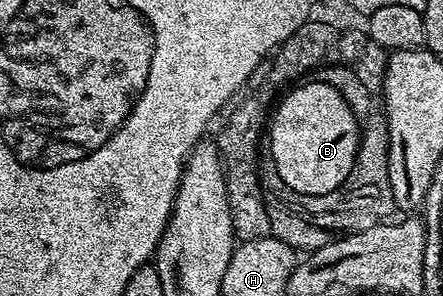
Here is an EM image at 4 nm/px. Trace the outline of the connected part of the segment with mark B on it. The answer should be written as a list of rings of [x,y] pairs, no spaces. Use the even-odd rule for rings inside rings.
[[[321,82],[300,84],[300,88],[292,87],[288,96],[278,101],[270,117],[275,123],[275,161],[283,171],[283,182],[297,194],[329,194],[345,182],[354,165],[361,120],[333,86]]]

